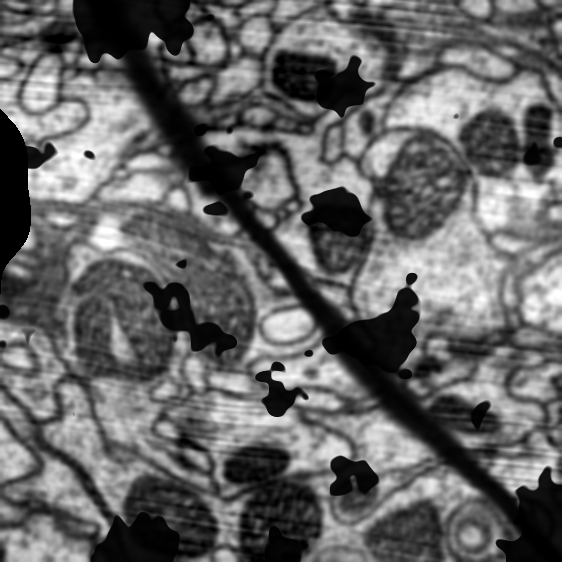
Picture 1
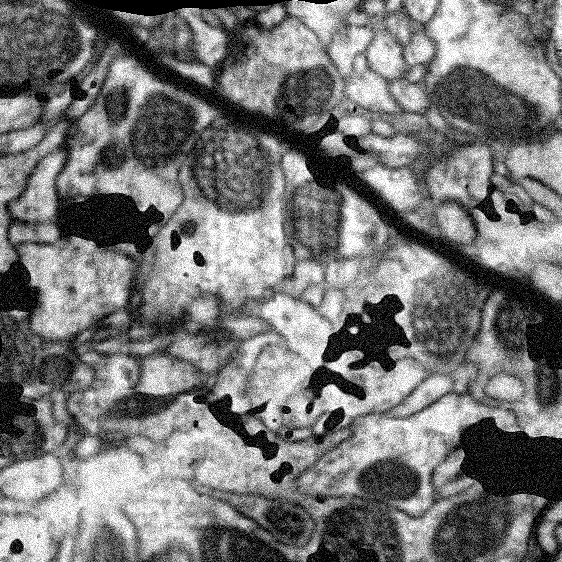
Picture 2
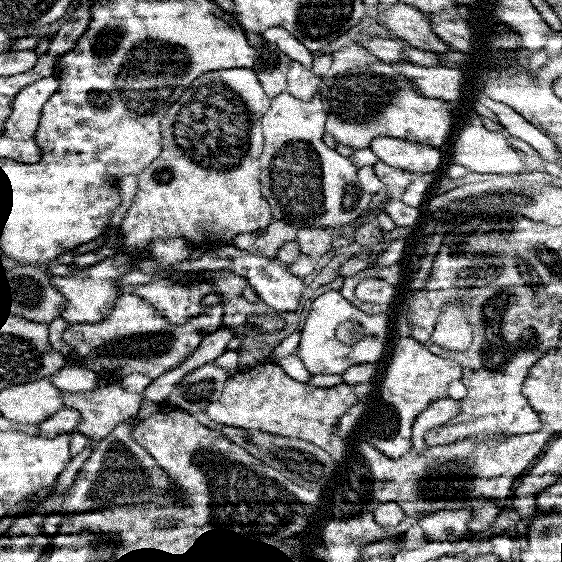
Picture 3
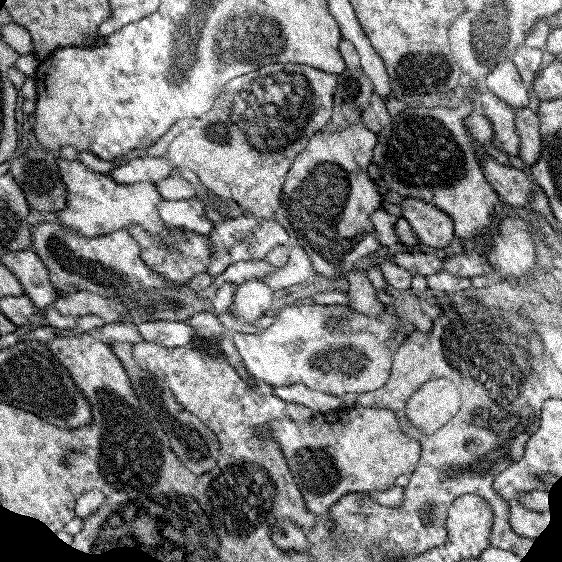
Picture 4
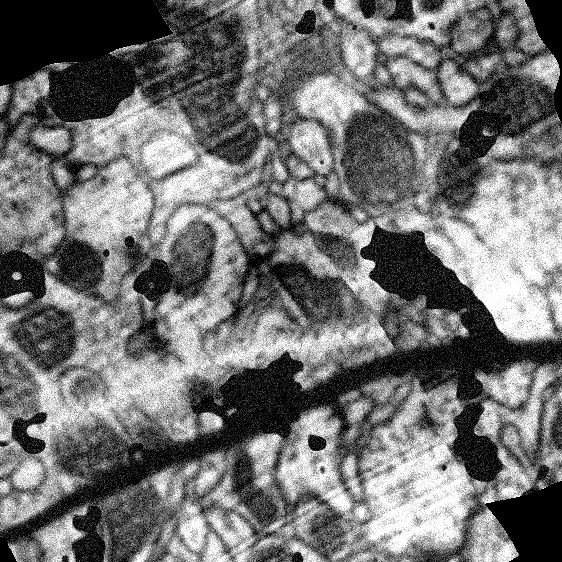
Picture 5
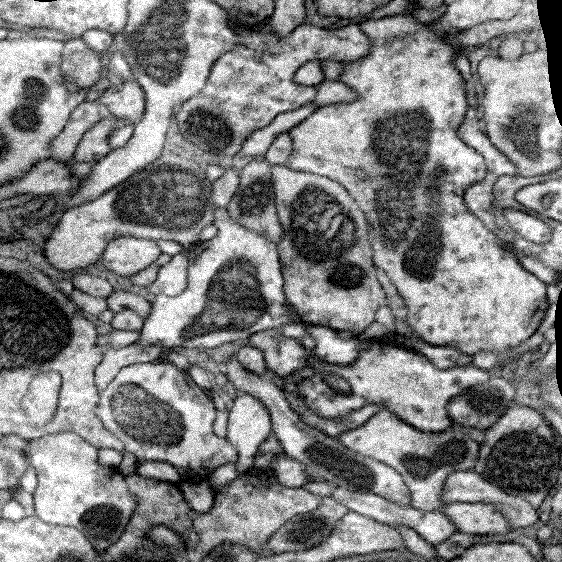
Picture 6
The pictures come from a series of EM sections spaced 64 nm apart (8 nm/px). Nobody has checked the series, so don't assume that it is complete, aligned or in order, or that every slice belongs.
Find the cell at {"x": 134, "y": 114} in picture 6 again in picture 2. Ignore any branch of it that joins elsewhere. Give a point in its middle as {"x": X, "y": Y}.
{"x": 384, "y": 56}

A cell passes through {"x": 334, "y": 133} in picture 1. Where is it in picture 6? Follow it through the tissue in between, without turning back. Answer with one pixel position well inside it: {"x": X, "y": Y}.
{"x": 224, "y": 189}

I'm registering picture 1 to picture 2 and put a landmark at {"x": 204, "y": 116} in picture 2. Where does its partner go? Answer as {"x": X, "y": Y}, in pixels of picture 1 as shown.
{"x": 445, "y": 134}

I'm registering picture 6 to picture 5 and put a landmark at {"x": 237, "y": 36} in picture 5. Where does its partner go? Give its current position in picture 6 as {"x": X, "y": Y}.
{"x": 1, "y": 286}

